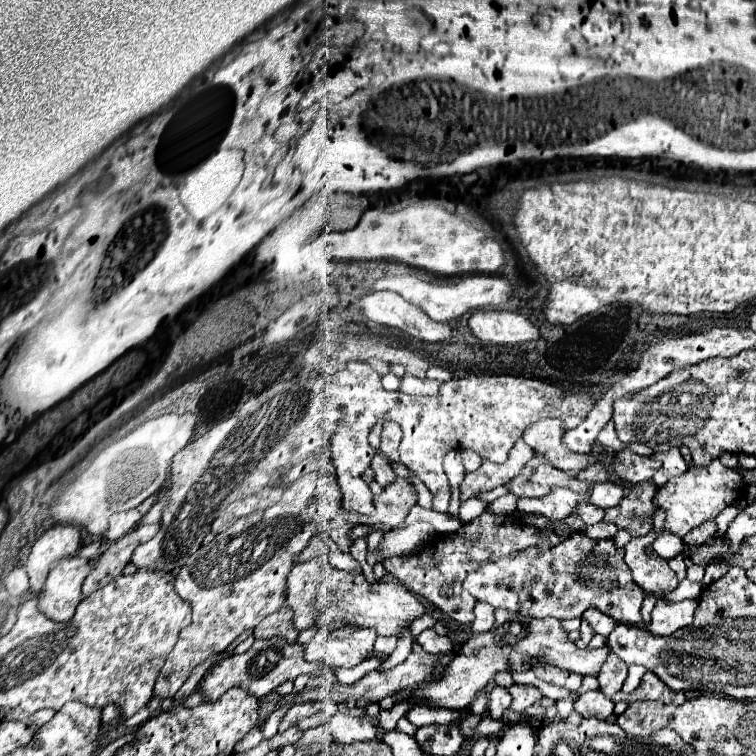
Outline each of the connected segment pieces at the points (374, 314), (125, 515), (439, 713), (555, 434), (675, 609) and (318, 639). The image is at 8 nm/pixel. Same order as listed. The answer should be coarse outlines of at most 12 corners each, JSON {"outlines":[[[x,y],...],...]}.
{"outlines":[[[397,292],[359,298],[365,318],[425,342],[451,338],[449,324],[431,320]],[[149,496],[135,510],[117,512],[105,538],[117,540],[141,522],[155,504]],[[411,708],[405,718],[413,726],[455,724],[461,710]],[[537,420],[523,432],[535,452],[555,468],[577,476],[599,462],[601,450],[585,454],[563,444],[563,420]],[[659,598],[647,630],[669,636],[693,622],[697,600]],[[317,628],[307,662],[353,668],[373,652],[373,628]]]}

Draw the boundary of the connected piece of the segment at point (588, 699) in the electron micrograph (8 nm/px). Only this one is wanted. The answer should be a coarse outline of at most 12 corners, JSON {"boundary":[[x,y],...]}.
{"boundary":[[601,690],[585,692],[575,702],[581,716],[607,720],[613,700]]}

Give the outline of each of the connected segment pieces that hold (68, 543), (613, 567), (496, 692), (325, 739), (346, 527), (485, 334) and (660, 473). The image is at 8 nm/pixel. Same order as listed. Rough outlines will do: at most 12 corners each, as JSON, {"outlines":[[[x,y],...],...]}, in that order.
{"outlines":[[[53,526],[31,548],[25,570],[41,592],[55,562],[75,556],[77,526]],[[577,532],[487,562],[463,586],[521,616],[599,608],[643,624],[615,540]],[[495,686],[489,694],[489,716],[501,720],[511,706],[507,688]],[[327,726],[303,732],[295,746],[313,746],[333,742]],[[339,510],[331,518],[331,538],[345,552],[353,544],[357,512]],[[477,310],[469,318],[481,342],[521,344],[539,330],[509,310]],[[677,448],[654,453],[662,462],[655,472],[657,486],[667,484],[671,476],[683,474],[687,462]]]}

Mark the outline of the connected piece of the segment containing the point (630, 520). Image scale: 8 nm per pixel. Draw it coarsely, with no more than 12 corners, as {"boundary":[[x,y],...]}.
{"boundary":[[651,480],[633,486],[605,520],[631,536],[651,530],[655,490]]}

